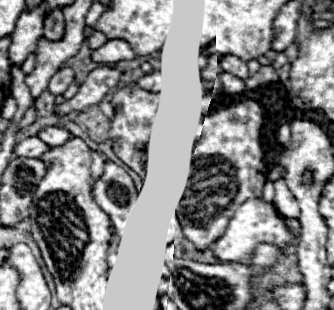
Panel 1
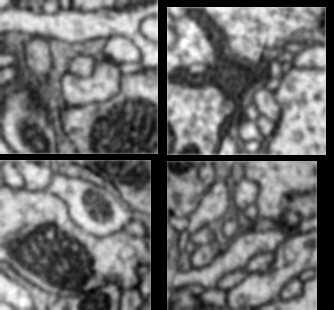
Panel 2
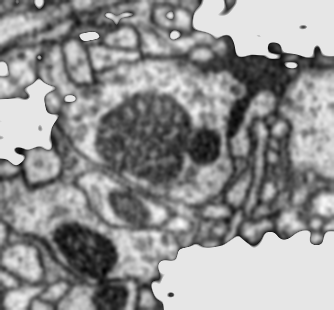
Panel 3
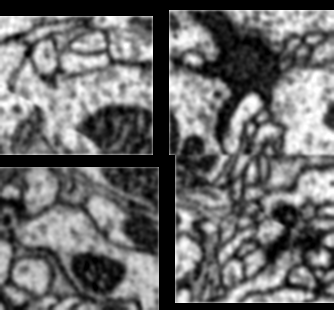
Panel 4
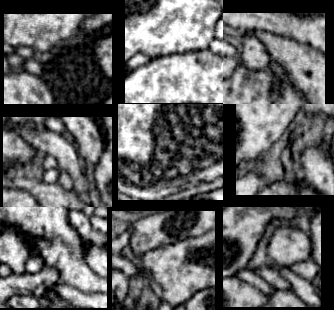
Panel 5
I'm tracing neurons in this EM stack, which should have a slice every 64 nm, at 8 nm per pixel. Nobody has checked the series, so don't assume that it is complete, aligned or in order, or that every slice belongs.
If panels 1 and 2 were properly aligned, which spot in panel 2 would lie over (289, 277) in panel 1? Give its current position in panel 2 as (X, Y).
(55, 49)

